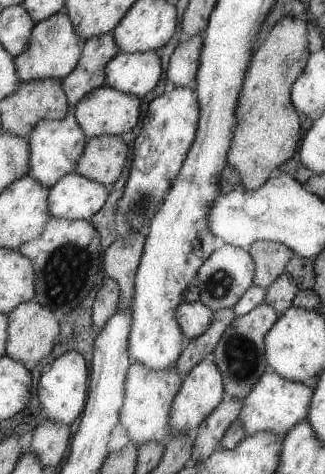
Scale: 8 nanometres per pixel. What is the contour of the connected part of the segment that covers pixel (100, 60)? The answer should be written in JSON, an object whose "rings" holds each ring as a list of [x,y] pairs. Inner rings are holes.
{"rings":[[[113,32],[84,41],[83,48],[80,63],[62,83],[72,111],[85,96],[106,85],[108,63],[121,53]]]}

